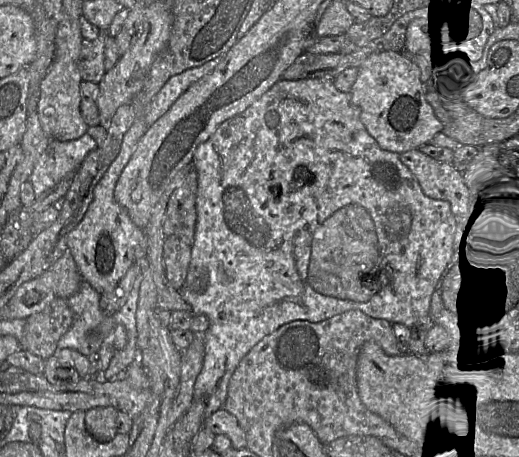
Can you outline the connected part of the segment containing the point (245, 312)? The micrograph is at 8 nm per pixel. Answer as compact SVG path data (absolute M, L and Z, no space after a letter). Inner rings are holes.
M280 79L243 112L221 123L214 133L196 148L191 164L198 175L197 221L188 274L179 292L192 307L193 315L206 315L209 320L209 327L205 333L197 335L203 338L205 357L202 370L194 384L194 399L206 400L205 417L223 408L229 381L242 358L260 340L284 324L295 320L321 322L346 311L358 309L373 318L418 328L430 316L434 292L442 287L464 249L465 221L456 206L446 201L435 200L423 191L405 164L402 154L390 151L368 132L357 109L351 103L350 92L338 91L333 79ZM200 274L208 275L208 285L203 292L198 293L188 286Z

